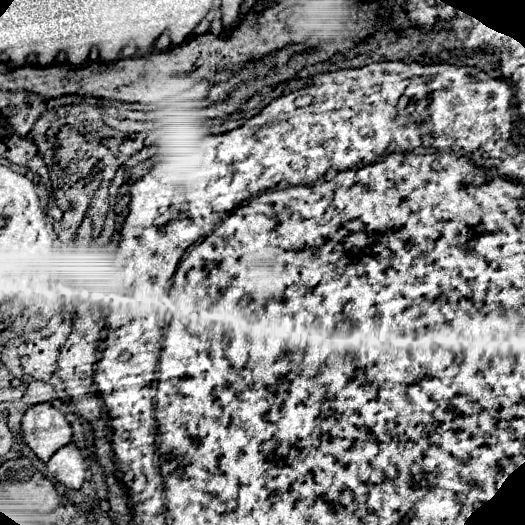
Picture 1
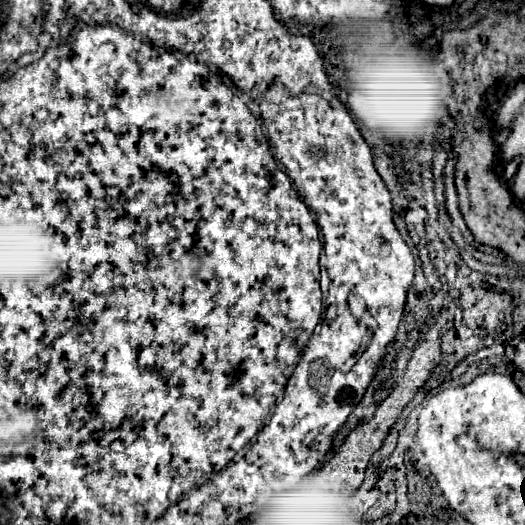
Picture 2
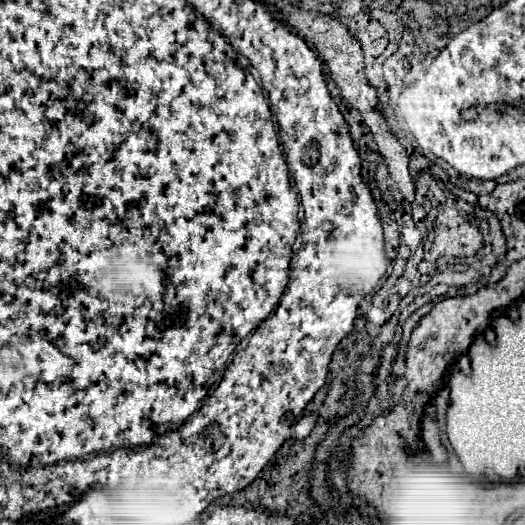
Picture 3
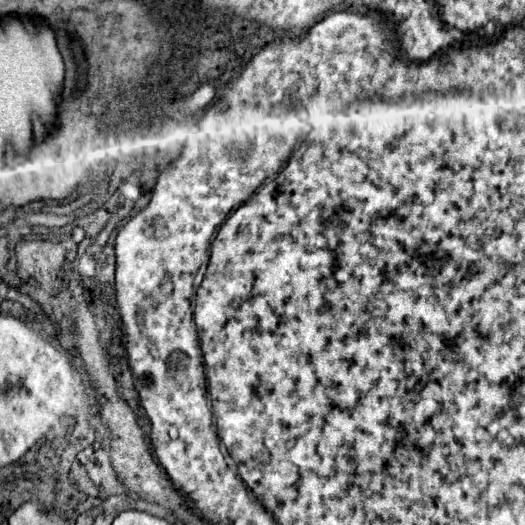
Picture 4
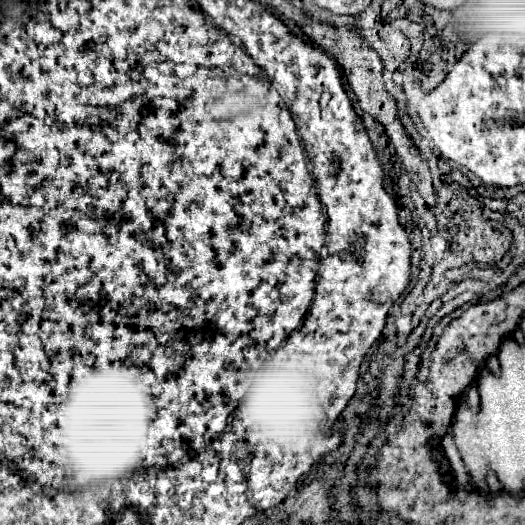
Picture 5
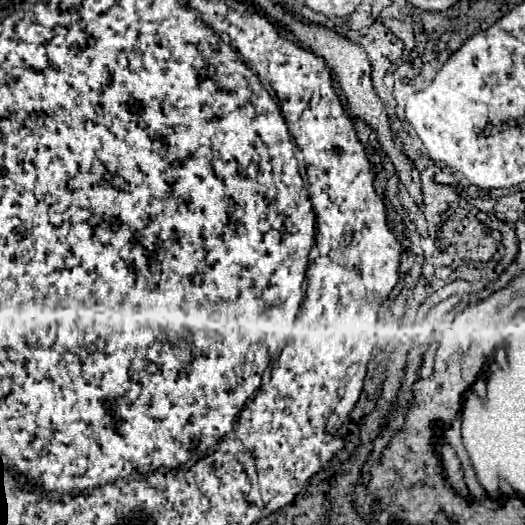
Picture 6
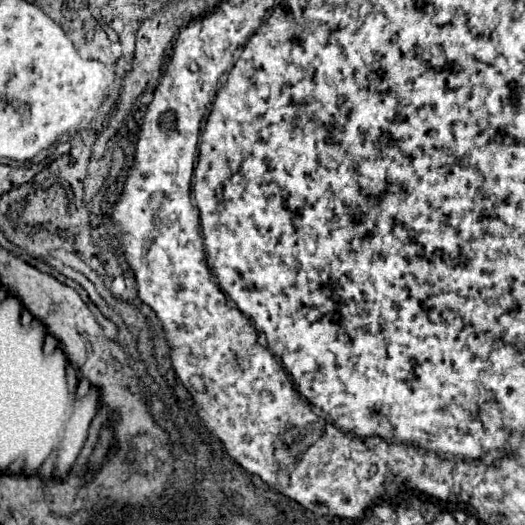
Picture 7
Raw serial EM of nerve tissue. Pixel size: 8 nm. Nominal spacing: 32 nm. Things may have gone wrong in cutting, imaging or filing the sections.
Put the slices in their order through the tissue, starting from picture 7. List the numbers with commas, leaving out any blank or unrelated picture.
7, 1, 6, 5, 3, 4, 2

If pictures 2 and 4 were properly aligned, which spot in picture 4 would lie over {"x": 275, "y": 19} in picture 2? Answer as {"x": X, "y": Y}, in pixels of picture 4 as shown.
{"x": 304, "y": 39}

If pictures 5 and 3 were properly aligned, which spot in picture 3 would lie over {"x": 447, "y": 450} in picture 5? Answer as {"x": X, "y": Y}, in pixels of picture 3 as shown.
{"x": 414, "y": 443}

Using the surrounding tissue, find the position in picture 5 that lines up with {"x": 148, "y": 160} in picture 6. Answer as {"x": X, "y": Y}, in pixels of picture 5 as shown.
{"x": 157, "y": 160}

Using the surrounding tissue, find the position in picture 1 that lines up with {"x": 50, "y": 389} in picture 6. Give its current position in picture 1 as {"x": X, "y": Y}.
{"x": 508, "y": 296}

